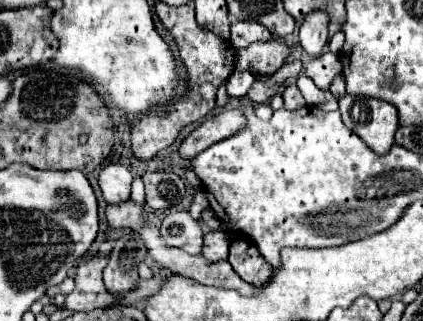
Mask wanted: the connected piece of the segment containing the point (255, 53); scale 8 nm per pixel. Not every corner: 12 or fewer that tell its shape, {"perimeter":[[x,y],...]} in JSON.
{"perimeter":[[282,39],[238,49],[236,69],[270,77],[292,45]]}

